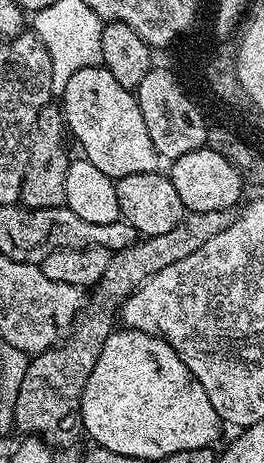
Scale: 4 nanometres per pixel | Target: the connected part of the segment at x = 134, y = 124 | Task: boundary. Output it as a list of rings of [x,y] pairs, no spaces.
[[[104,65],[79,69],[77,73],[72,73],[71,79],[67,81],[67,87],[63,89],[59,94],[59,106],[65,113],[65,125],[70,136],[73,135],[77,138],[77,143],[82,147],[84,158],[91,161],[91,165],[95,165],[98,169],[107,173],[107,177],[119,180],[123,177],[131,177],[131,173],[147,173],[148,171],[158,170],[159,167],[159,156],[155,145],[151,145],[151,137],[147,133],[147,125],[143,121],[143,113],[139,113],[139,101],[137,100],[136,94],[130,88],[119,85],[119,81],[115,81],[115,77],[111,77],[111,73],[105,68]]]

